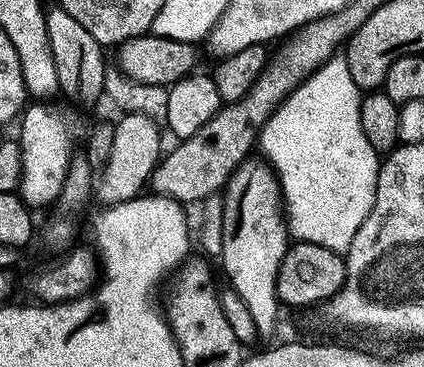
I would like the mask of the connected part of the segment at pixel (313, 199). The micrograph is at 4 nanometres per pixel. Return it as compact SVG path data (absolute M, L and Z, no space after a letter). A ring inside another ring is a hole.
M335 56L330 58L319 66L313 74L307 74L298 87L288 95L286 99L278 105L272 112L270 119L265 122L258 136L257 145L262 146L261 157L274 167L274 173L278 175L278 185L282 187L282 201L284 203L284 221L288 227L288 234L291 239L299 242L311 242L320 244L329 250L345 252L349 250L352 244L352 236L364 224L364 220L370 214L370 209L376 196L376 184L378 183L378 168L380 165L380 156L368 144L368 139L364 137L364 128L360 128L360 104L362 103L362 94L358 89L356 80L352 80L352 72L348 72L348 64L345 57Z

